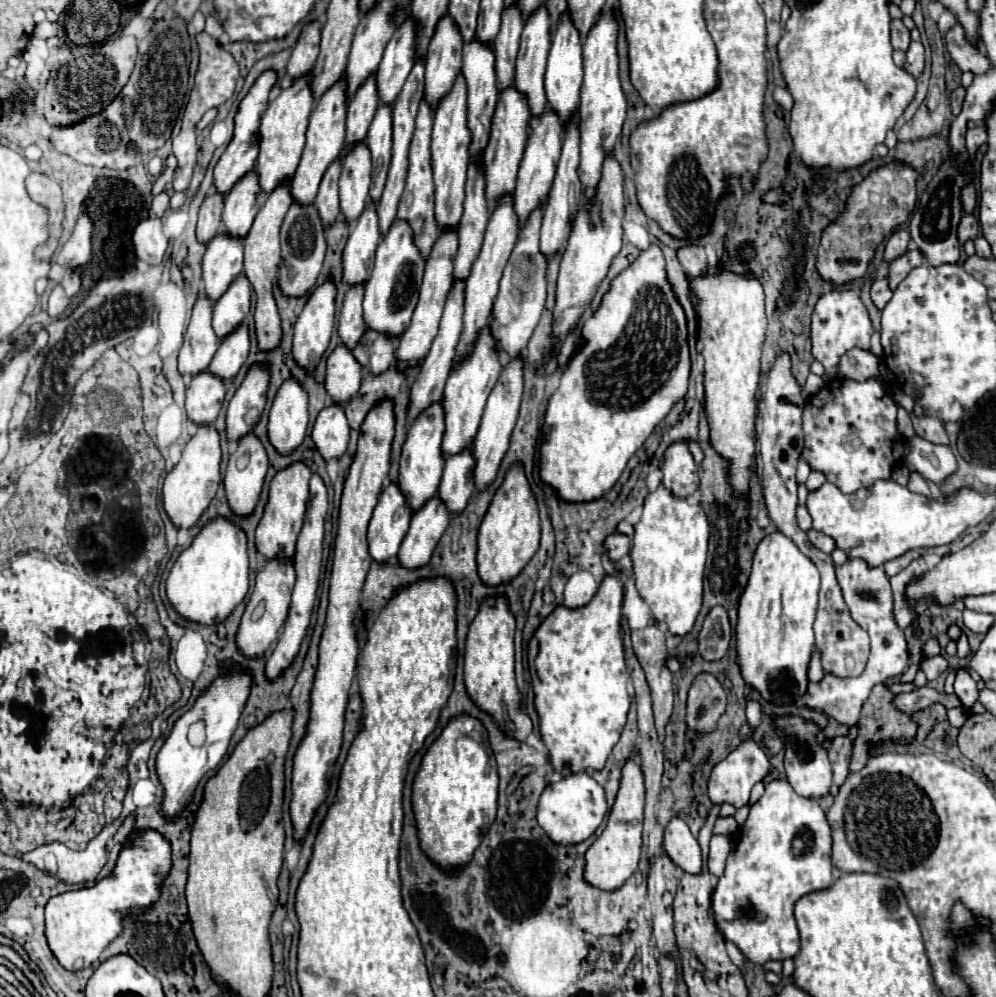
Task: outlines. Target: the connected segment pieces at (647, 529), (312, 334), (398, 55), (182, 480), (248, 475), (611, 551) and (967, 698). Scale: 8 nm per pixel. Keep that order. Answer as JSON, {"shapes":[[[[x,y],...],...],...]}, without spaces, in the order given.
{"shapes":[[[[663,486],[651,492],[643,504],[643,516],[633,536],[633,576],[641,598],[649,604],[657,622],[665,622],[677,636],[687,634],[701,610],[703,572],[709,542],[709,522],[699,504],[677,498]]],[[[325,282],[307,300],[295,322],[293,360],[305,372],[313,372],[329,346],[335,318],[335,284]]],[[[409,16],[405,24],[401,24],[395,30],[393,38],[385,48],[383,60],[375,72],[381,104],[391,106],[397,100],[413,68],[413,50],[415,50],[415,20],[413,16]]],[[[199,426],[195,436],[185,446],[179,464],[165,476],[163,482],[163,508],[175,528],[189,530],[199,522],[201,514],[207,510],[219,488],[221,482],[219,462],[221,462],[221,448],[217,430],[213,426]]],[[[247,434],[245,438],[241,438],[237,442],[237,450],[231,454],[229,458],[229,466],[227,466],[227,472],[225,472],[225,496],[227,496],[227,504],[231,508],[231,512],[235,516],[251,516],[257,502],[259,502],[259,496],[261,496],[261,490],[263,490],[263,482],[265,482],[265,472],[267,472],[267,454],[265,454],[265,448],[263,444]]],[[[611,534],[611,536],[605,538],[603,546],[605,546],[609,560],[619,562],[629,552],[629,538],[623,536],[623,534]]],[[[959,670],[959,672],[957,672],[957,678],[955,678],[955,694],[957,694],[963,710],[971,710],[971,706],[973,706],[973,704],[977,702],[977,698],[979,698],[977,682],[975,682],[965,670]]]]}

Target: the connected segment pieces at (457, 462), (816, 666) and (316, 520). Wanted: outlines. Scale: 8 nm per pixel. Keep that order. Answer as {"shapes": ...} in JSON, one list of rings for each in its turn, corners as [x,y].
{"shapes":[[[[465,450],[445,460],[443,478],[439,484],[439,500],[443,500],[449,514],[461,514],[473,496],[473,454]]],[[[815,648],[815,650],[813,650],[813,654],[811,654],[809,672],[807,672],[809,682],[817,682],[817,680],[821,680],[821,676],[823,676],[823,666],[821,666],[821,658],[819,658],[819,656],[821,656],[821,654],[819,654],[819,650]]],[[[313,474],[311,482],[309,482],[309,502],[307,502],[307,512],[305,512],[305,522],[297,540],[297,550],[295,550],[295,572],[297,572],[297,582],[293,588],[293,600],[291,600],[291,608],[289,608],[289,616],[287,622],[283,626],[281,636],[275,642],[273,652],[269,654],[267,662],[265,662],[265,676],[267,680],[275,680],[279,678],[295,660],[295,656],[299,654],[301,642],[309,630],[311,624],[311,612],[315,606],[315,598],[317,598],[317,588],[319,588],[319,574],[321,574],[321,556],[323,556],[323,524],[325,524],[325,514],[329,508],[329,500],[327,500],[327,490],[323,480]]]]}

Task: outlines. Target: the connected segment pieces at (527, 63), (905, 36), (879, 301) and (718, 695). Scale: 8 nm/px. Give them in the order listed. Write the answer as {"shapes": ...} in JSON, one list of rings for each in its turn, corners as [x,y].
{"shapes":[[[[541,6],[525,22],[525,28],[521,34],[521,48],[519,48],[519,56],[517,56],[517,70],[515,70],[515,90],[519,90],[525,96],[531,116],[541,116],[547,106],[545,104],[545,90],[543,90],[543,76],[545,76],[549,48],[551,48],[549,14],[545,12],[545,6]]],[[[891,20],[891,44],[897,50],[907,50],[909,48],[909,30],[905,28],[905,24],[901,20]]],[[[877,278],[871,286],[871,298],[873,298],[875,306],[879,310],[883,310],[885,304],[891,300],[891,296],[893,296],[893,290],[889,288],[889,280],[887,278]]],[[[699,674],[689,690],[687,726],[697,732],[711,732],[725,712],[727,696],[711,674]]]]}

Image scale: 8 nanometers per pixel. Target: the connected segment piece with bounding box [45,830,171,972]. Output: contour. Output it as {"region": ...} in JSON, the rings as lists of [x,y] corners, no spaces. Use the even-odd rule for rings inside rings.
{"region":[[[153,832],[133,834],[133,844],[123,848],[111,876],[103,878],[91,888],[63,892],[53,896],[45,906],[45,936],[49,950],[65,970],[83,970],[91,966],[105,946],[121,932],[121,916],[139,912],[143,906],[153,904],[159,896],[163,876],[171,868],[169,842]]]}

